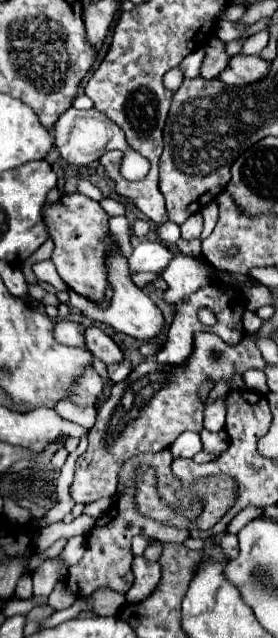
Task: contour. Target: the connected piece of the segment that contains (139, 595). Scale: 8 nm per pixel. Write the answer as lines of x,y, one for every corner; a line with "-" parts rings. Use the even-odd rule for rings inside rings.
140,556
140,558
134,558
132,572
134,572
136,580
134,580
132,590
128,590
128,594
126,594
126,600
130,604
136,604
136,602
146,600
156,590
156,586
162,580
162,568
160,568
160,564
148,562
146,558

